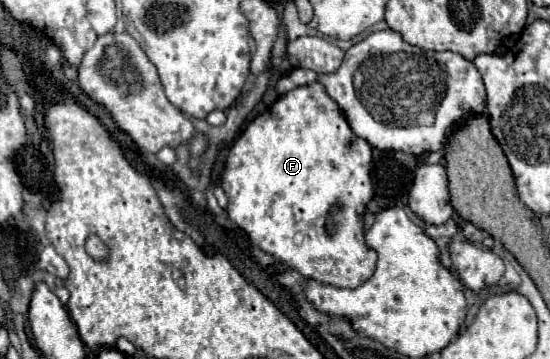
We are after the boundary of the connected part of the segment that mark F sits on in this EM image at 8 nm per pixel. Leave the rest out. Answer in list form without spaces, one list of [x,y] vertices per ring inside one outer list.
[[[312,84],[312,86],[300,86],[300,88],[294,88],[290,92],[286,92],[284,96],[280,96],[276,100],[276,104],[266,110],[264,114],[260,114],[254,122],[250,122],[246,126],[246,130],[236,138],[234,146],[230,148],[228,156],[226,156],[226,164],[224,164],[224,172],[222,172],[222,188],[228,196],[228,216],[230,220],[242,228],[252,244],[256,248],[260,248],[262,252],[278,258],[280,262],[284,262],[286,266],[298,270],[302,276],[310,278],[310,280],[316,280],[320,284],[330,284],[330,286],[338,286],[338,288],[356,288],[356,286],[362,286],[376,270],[376,250],[372,250],[368,244],[366,244],[366,230],[364,230],[364,212],[366,212],[366,204],[372,200],[374,196],[374,184],[372,184],[372,176],[370,176],[370,170],[372,170],[372,148],[366,140],[358,138],[352,128],[348,126],[344,114],[340,112],[340,108],[336,106],[336,102],[332,102],[328,98],[328,94],[324,92],[324,86],[320,84]]]

